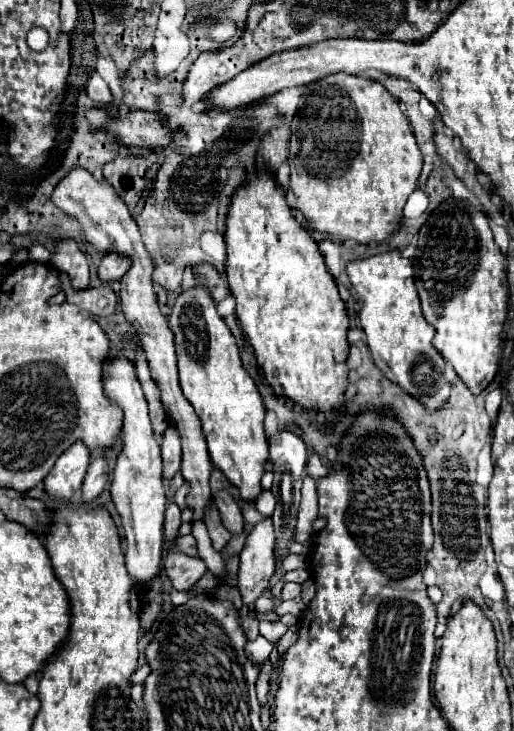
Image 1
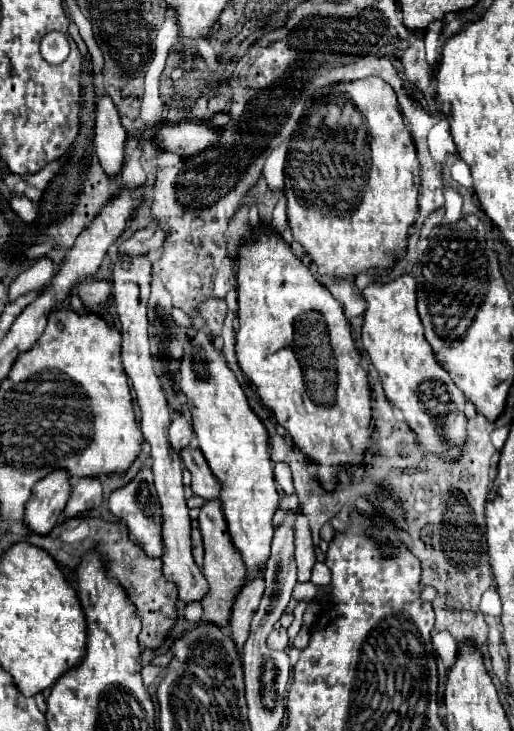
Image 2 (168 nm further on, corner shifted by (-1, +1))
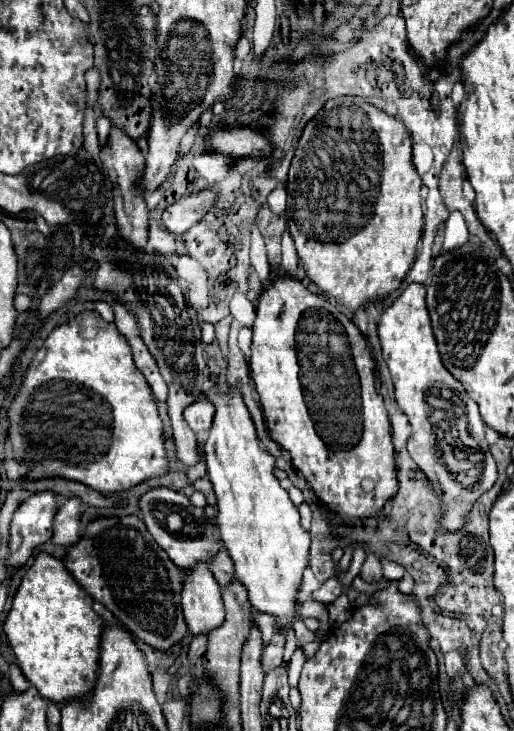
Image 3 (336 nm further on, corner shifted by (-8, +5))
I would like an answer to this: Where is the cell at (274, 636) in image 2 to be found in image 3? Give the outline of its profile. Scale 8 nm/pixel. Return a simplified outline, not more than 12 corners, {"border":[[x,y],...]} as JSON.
{"border":[[275,632],[263,652],[265,672],[283,664],[285,634]]}

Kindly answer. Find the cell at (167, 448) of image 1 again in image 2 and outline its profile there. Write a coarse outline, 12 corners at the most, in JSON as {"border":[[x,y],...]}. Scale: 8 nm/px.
{"border":[[174,416],[170,442],[176,452],[186,446],[194,430],[188,416]]}

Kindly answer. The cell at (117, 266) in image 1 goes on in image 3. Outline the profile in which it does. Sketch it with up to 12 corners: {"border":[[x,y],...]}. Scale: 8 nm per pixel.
{"border":[[213,192],[189,194],[165,208],[163,224],[181,236],[213,206]]}

